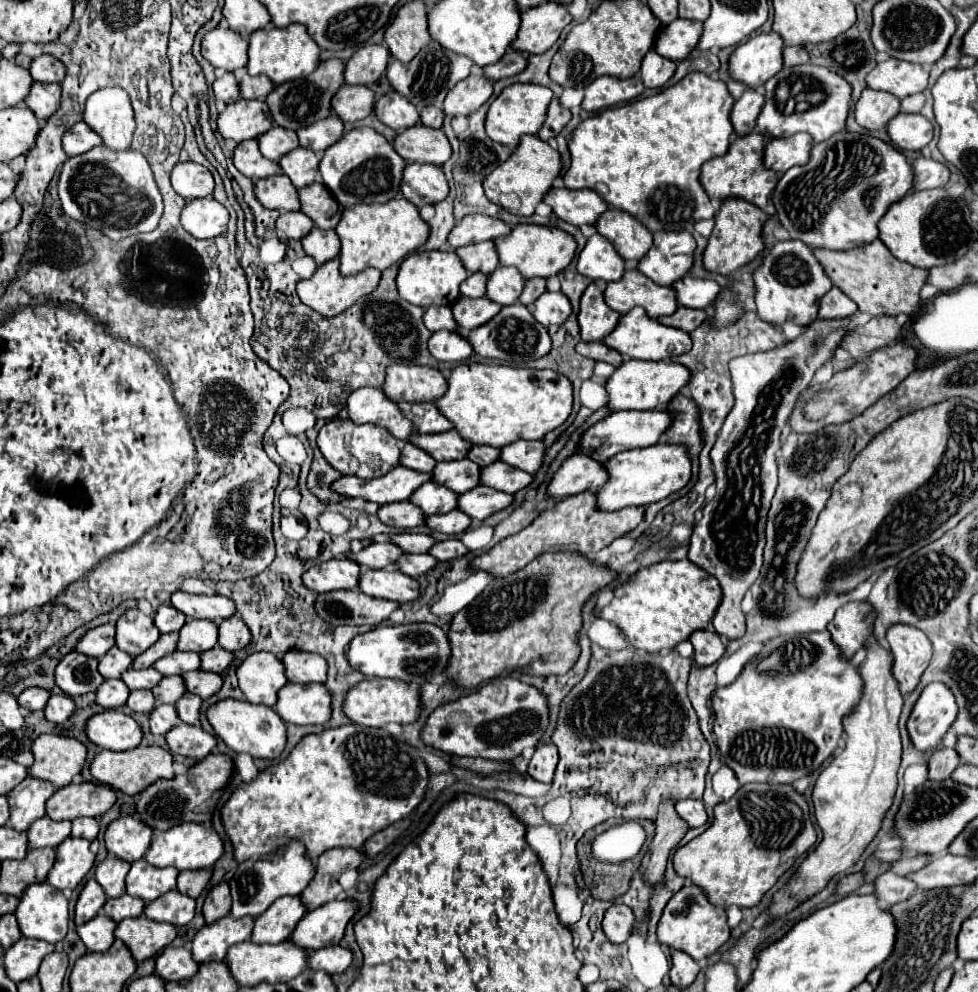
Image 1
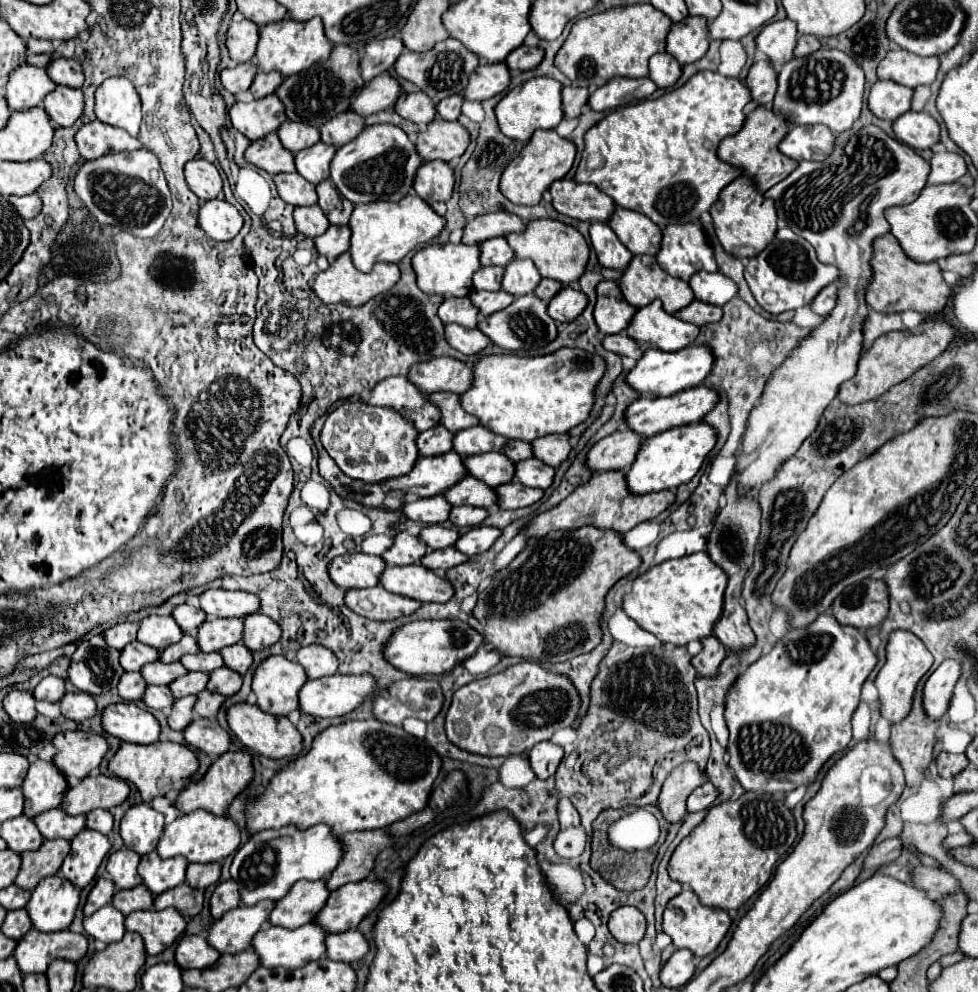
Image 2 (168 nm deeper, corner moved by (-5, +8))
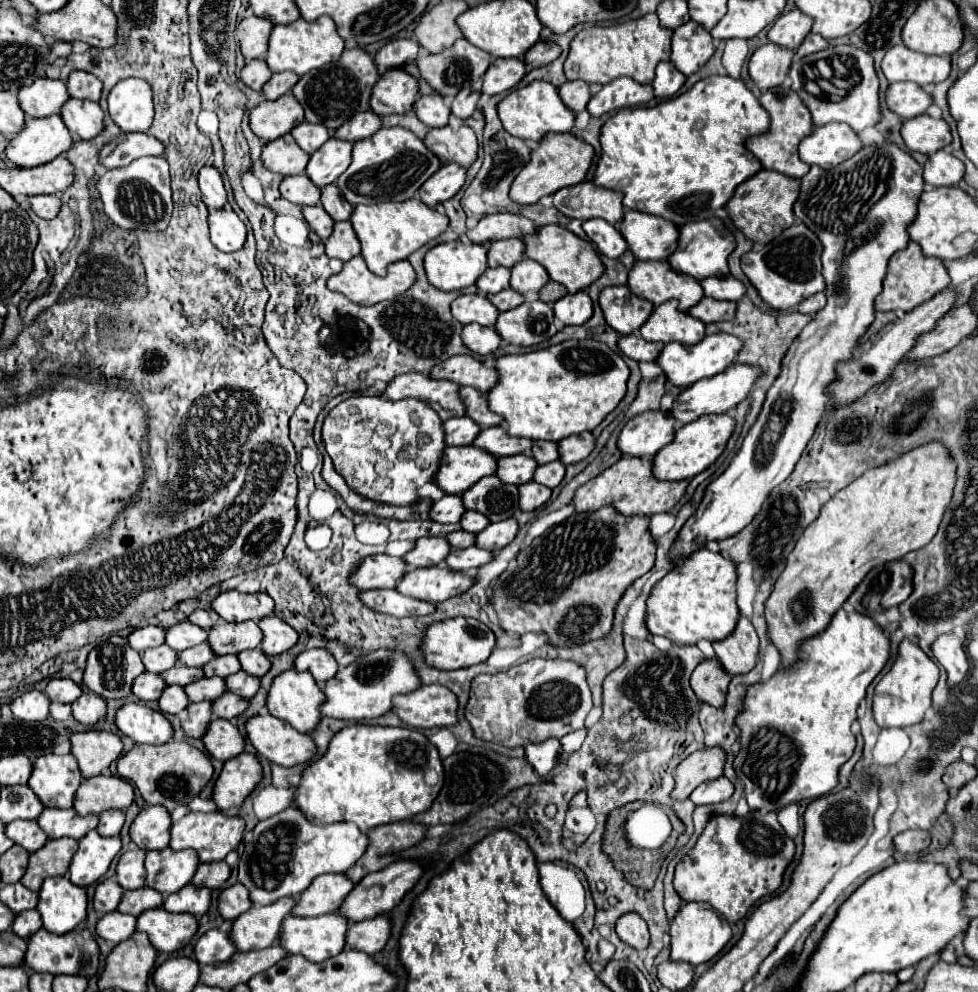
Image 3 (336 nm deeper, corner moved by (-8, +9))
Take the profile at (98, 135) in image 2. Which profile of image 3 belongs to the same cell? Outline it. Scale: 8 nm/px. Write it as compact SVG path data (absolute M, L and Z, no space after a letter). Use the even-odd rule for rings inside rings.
M122 133L118 141L106 145L100 151L100 163L106 169L126 167L138 157L164 157L164 145L146 133Z

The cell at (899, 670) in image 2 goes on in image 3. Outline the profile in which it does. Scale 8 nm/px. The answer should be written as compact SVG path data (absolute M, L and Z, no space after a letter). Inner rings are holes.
M902 641L900 655L894 661L892 669L880 679L874 689L874 719L880 727L910 727L924 719L924 713L930 709L932 691L938 683L936 663L914 643Z

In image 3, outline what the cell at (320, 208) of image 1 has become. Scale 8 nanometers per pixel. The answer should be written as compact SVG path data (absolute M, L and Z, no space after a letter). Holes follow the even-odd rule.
M336 185L322 187L322 207L334 221L346 221L352 215L352 207L348 201L344 201L340 189Z

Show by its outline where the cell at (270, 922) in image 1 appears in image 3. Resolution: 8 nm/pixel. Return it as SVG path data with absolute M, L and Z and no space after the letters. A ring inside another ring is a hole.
M322 875L312 881L312 885L298 899L292 915L318 917L334 913L342 907L346 895L354 889L354 881L346 875Z

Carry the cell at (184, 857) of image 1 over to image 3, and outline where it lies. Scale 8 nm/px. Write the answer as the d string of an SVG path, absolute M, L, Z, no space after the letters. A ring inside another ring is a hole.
M188 813L178 823L172 825L172 849L196 849L202 863L222 861L230 851L234 851L244 833L244 819L242 817L228 817L224 813Z

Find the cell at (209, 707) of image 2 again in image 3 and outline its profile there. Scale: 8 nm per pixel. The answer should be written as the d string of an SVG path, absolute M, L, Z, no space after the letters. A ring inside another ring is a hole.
M224 693L214 701L214 715L222 719L236 719L248 709L248 701L244 697L238 697L236 693Z

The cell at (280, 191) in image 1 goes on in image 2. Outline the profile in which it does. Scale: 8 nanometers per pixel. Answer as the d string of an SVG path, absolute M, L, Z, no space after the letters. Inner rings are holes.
M291 172L291 174L275 174L273 182L277 186L279 196L293 206L311 206L317 202L317 194L315 194L315 186L307 180L301 178L301 174Z

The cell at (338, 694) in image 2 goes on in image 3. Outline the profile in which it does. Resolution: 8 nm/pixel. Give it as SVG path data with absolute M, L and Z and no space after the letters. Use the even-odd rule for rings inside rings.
M376 649L370 651L370 655L358 657L358 661L350 663L348 667L340 667L336 677L326 681L324 685L326 703L322 705L322 715L352 721L376 719L394 709L392 703L394 695L406 695L418 687L420 677L412 661L406 657L406 653L396 649Z

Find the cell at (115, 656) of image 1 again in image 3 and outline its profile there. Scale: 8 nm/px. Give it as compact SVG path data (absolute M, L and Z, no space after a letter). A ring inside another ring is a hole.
M168 645L152 647L142 653L142 663L146 665L146 671L150 673L164 673L166 669L172 669L178 661L178 653L170 649Z

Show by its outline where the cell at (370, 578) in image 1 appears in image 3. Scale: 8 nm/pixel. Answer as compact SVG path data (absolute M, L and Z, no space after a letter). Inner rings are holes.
M426 567L426 569L414 569L406 573L396 589L402 595L414 599L440 603L450 597L458 597L466 593L470 585L474 585L474 577L468 573L452 571L448 567Z

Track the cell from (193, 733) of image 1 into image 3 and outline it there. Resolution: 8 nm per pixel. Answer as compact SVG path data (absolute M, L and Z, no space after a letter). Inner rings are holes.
M214 719L202 741L208 753L220 761L228 761L244 751L244 737L240 735L238 727L226 719Z

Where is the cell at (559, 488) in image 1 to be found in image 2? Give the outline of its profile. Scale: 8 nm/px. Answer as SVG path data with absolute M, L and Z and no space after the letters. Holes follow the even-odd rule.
M623 430L615 432L603 440L599 440L589 452L585 466L591 472L607 472L607 470L627 470L635 460L635 454L641 446L641 436Z

